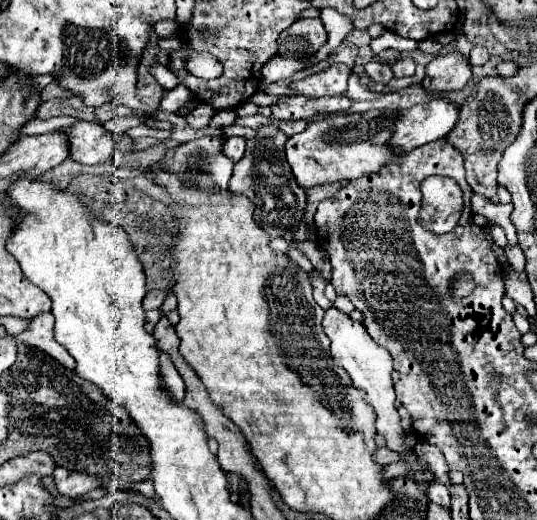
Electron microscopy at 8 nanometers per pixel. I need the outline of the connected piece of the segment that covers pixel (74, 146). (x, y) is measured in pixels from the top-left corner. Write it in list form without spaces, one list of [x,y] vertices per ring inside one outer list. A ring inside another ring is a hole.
[[[76,121],[70,127],[64,127],[64,135],[68,137],[68,153],[70,159],[84,165],[106,163],[112,159],[116,147],[126,153],[132,151],[132,141],[122,139],[120,143],[98,123]]]

